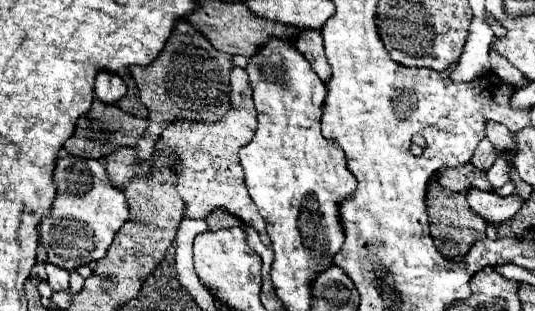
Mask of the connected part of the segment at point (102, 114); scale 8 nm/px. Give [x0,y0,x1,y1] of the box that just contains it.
[65,100,147,160]

